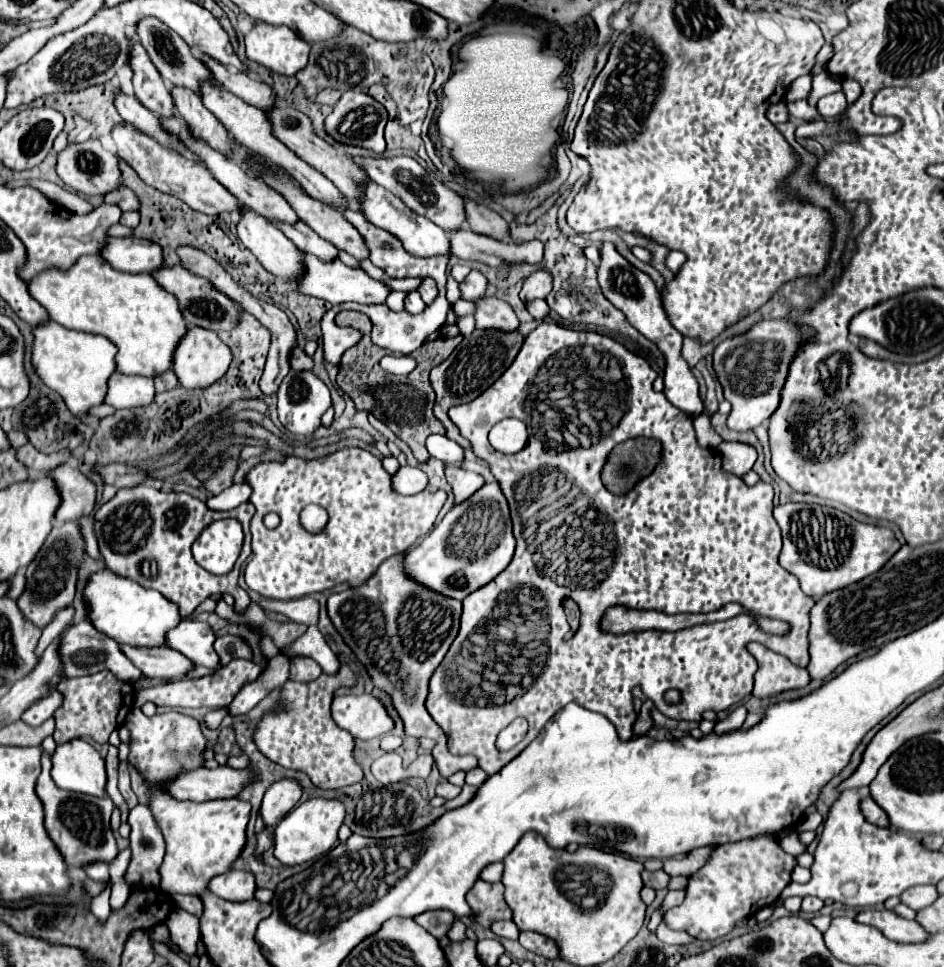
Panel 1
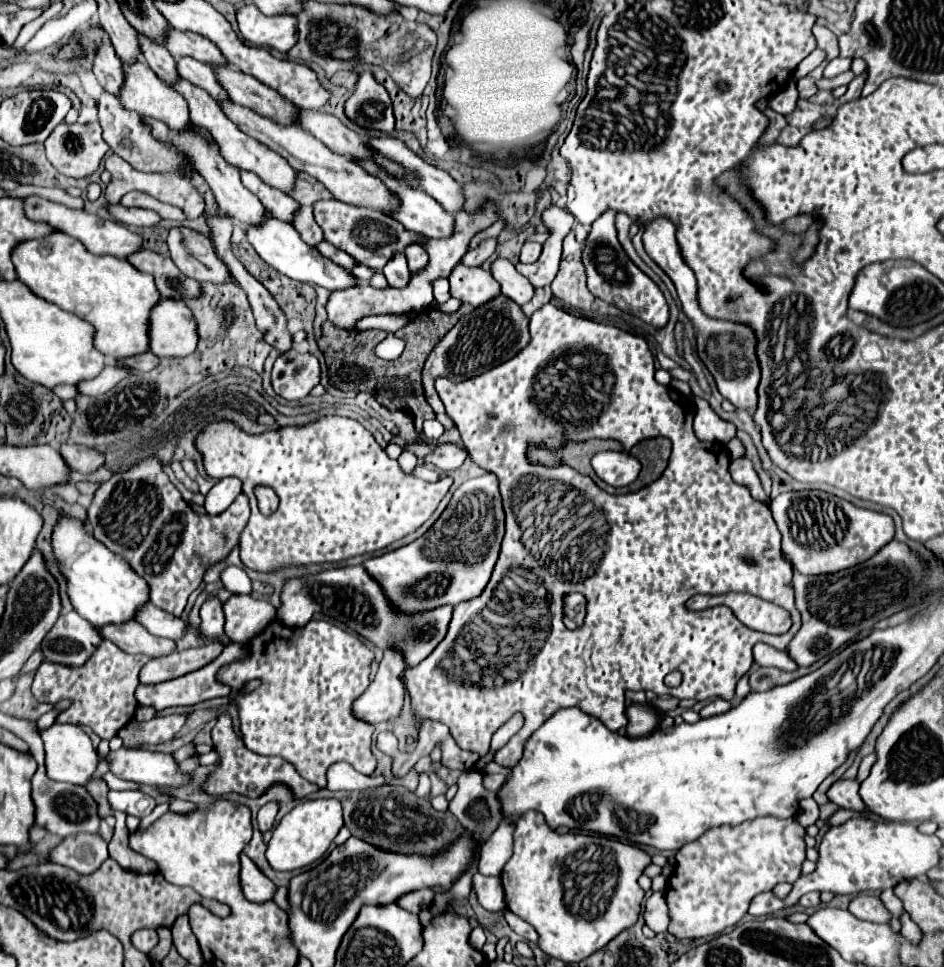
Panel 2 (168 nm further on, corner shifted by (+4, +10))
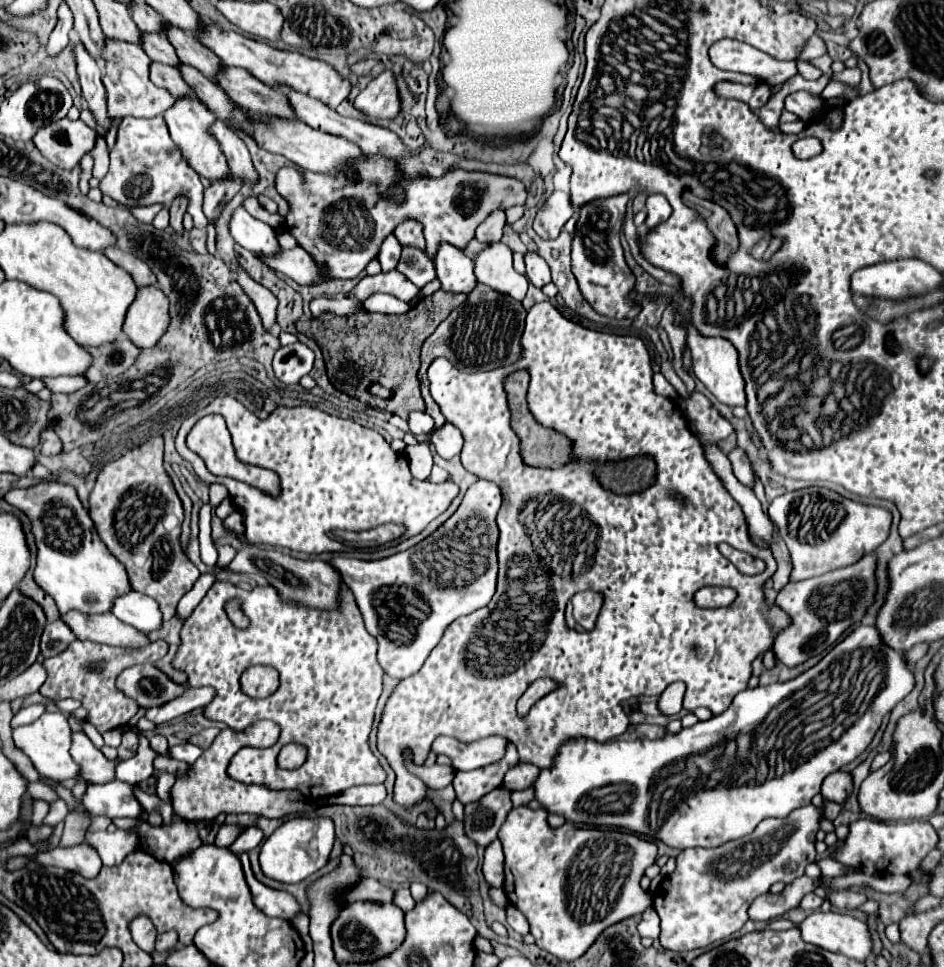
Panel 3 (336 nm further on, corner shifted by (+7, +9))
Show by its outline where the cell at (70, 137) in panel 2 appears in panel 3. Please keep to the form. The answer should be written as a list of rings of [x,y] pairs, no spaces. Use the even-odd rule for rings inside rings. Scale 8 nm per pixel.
[[[67,117],[41,127],[33,135],[35,147],[41,155],[61,169],[73,169],[79,159],[87,155],[95,145],[95,129],[87,127],[81,119],[71,121]]]

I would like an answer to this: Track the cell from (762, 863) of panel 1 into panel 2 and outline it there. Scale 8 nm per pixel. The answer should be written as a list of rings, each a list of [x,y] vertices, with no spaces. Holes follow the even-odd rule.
[[[764,816],[764,818],[756,818],[756,820],[748,820],[744,824],[738,824],[738,826],[718,826],[718,828],[712,828],[708,830],[704,836],[700,836],[698,840],[692,840],[688,842],[684,848],[680,848],[676,852],[676,868],[670,876],[670,882],[668,882],[668,888],[666,888],[666,900],[668,900],[668,906],[670,906],[670,926],[668,926],[668,932],[674,934],[676,938],[706,938],[706,936],[718,936],[722,934],[726,928],[734,926],[746,912],[748,912],[748,906],[750,906],[750,900],[760,894],[760,892],[768,892],[772,890],[776,884],[780,882],[796,882],[798,876],[800,876],[800,866],[802,862],[806,860],[806,844],[802,840],[804,836],[804,828],[794,820],[794,818],[772,818],[772,816]]]

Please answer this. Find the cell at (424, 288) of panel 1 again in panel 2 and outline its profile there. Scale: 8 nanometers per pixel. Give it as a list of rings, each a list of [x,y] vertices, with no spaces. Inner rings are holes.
[[[418,244],[408,246],[408,248],[404,250],[404,254],[406,254],[406,258],[408,258],[408,268],[410,268],[410,272],[420,272],[420,270],[426,268],[426,264],[428,264],[428,254],[426,254],[426,250],[420,248]]]

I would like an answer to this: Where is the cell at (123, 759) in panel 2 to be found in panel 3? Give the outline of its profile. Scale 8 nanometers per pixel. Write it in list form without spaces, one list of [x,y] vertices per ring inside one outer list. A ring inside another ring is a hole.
[[[81,731],[73,733],[71,741],[73,741],[73,743],[71,743],[69,753],[71,753],[73,761],[79,765],[81,777],[83,777],[87,783],[105,783],[105,781],[113,781],[113,779],[115,779],[113,771],[115,771],[115,765],[119,763],[119,759],[117,759],[117,761],[109,761],[109,759],[91,743],[91,739],[89,739],[85,733],[81,733]]]

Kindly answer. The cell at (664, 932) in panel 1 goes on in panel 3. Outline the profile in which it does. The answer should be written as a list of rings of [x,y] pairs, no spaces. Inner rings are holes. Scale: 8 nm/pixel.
[[[649,907],[643,913],[643,921],[639,923],[637,929],[639,929],[641,937],[651,937],[651,939],[659,937],[659,915],[653,911],[653,907]]]

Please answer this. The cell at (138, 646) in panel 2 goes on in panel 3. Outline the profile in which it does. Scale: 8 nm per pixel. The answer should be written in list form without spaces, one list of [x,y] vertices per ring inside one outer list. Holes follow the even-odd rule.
[[[73,611],[73,613],[61,615],[61,621],[65,621],[69,629],[73,629],[75,637],[81,641],[107,643],[115,647],[145,647],[149,643],[149,639],[143,633],[117,621],[113,613],[85,617],[85,613]]]

